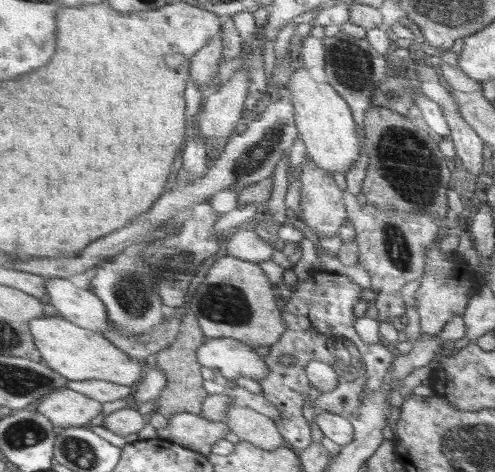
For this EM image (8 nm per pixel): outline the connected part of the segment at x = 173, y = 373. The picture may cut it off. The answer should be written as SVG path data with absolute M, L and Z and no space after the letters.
M189 312L182 316L180 331L176 339L156 355L156 367L161 367L167 377L167 382L165 391L162 391L155 399L154 411L167 418L177 413L199 414L203 412L204 401L213 394L208 393L205 382L209 380L209 377L204 376L204 364L199 360L199 349L206 343L207 338L196 317Z

